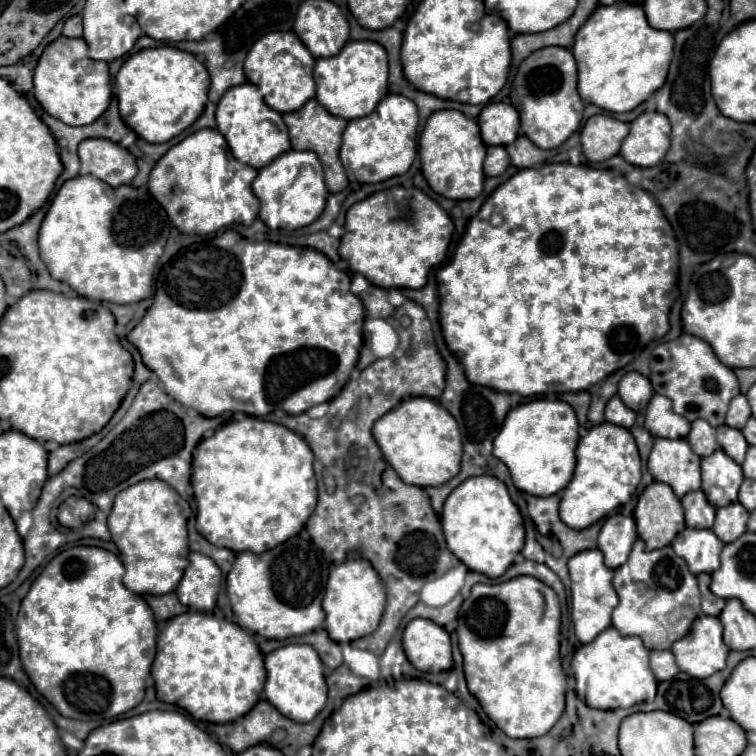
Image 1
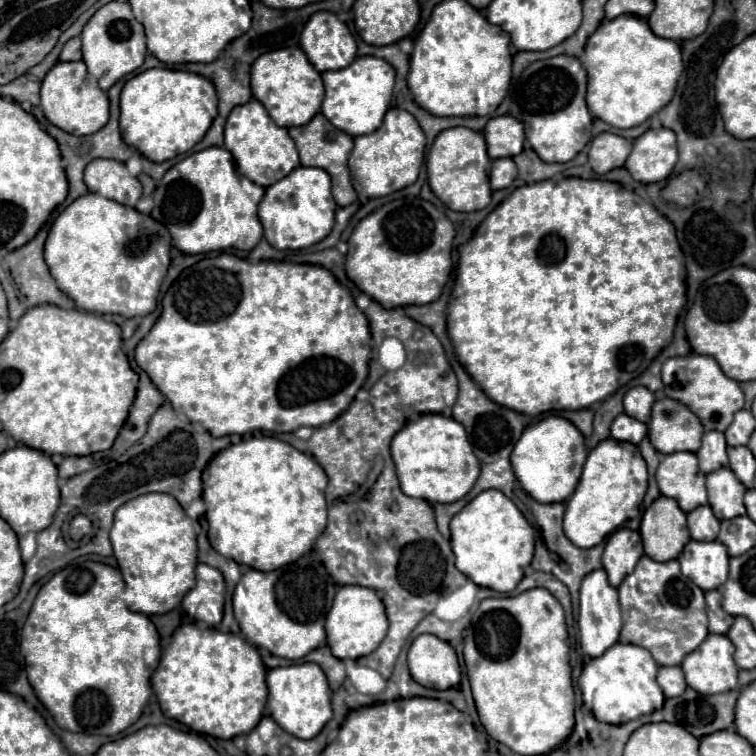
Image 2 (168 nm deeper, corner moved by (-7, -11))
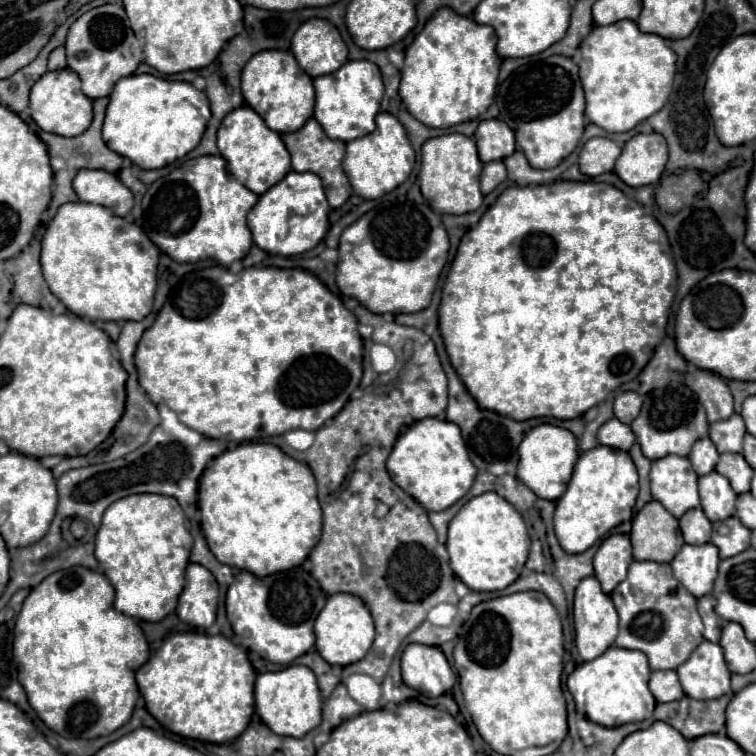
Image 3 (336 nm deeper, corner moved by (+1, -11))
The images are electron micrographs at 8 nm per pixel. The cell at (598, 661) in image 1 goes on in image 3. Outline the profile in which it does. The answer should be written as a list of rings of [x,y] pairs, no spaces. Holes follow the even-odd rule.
[[[609,647],[597,659],[577,665],[567,679],[567,687],[574,698],[576,714],[603,727],[617,727],[631,721],[643,721],[653,715],[657,701],[647,687],[649,677],[651,667],[643,651]]]

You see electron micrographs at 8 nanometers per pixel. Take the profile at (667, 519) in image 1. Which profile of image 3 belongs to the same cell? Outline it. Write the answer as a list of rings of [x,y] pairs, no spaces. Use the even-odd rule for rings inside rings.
[[[649,501],[635,515],[629,537],[637,561],[667,563],[685,543],[679,521],[659,501]]]

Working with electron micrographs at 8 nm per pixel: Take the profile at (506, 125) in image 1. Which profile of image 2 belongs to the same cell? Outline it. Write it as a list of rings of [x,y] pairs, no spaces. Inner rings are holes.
[[[511,115],[491,117],[483,129],[483,137],[487,141],[487,153],[491,159],[515,157],[523,151],[525,143],[523,125]]]

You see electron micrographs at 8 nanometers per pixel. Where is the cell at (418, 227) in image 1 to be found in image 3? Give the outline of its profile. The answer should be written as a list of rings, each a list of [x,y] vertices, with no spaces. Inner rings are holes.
[[[403,199],[403,201],[397,201],[397,203],[389,205],[389,207],[377,207],[377,209],[367,211],[363,217],[359,217],[353,225],[349,225],[349,227],[341,233],[341,239],[339,239],[338,245],[339,258],[337,271],[335,271],[335,275],[337,275],[337,287],[341,289],[343,295],[355,297],[355,299],[357,299],[363,307],[367,307],[371,313],[415,313],[415,311],[425,309],[425,307],[431,303],[431,295],[433,295],[435,285],[437,285],[437,281],[439,281],[439,273],[441,273],[441,269],[443,269],[445,263],[447,263],[447,253],[449,253],[449,237],[447,237],[447,231],[445,231],[445,227],[443,227],[441,215],[437,215],[429,205],[425,205],[425,203],[417,205],[417,203],[413,203],[413,201]]]

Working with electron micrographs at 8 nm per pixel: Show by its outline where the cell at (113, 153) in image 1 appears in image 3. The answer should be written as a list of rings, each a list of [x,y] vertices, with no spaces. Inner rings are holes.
[[[79,171],[73,179],[73,189],[77,191],[81,201],[103,205],[121,217],[125,217],[133,207],[133,193],[121,183],[115,173],[109,171]]]

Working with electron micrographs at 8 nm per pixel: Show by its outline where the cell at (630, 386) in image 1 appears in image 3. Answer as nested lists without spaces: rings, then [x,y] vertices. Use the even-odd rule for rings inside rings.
[[[623,391],[615,397],[615,417],[621,423],[631,423],[641,411],[641,395],[635,391]]]

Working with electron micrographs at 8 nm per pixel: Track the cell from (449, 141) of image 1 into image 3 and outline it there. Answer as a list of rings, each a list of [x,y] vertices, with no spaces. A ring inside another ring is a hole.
[[[449,133],[427,139],[423,143],[423,161],[419,171],[419,187],[423,197],[437,213],[463,215],[481,207],[483,193],[479,189],[479,175],[483,163],[477,155],[477,145],[473,137],[463,133]]]

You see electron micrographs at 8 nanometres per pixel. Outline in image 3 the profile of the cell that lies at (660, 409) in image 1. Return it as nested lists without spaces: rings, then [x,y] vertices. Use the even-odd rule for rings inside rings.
[[[683,385],[671,387],[671,389],[657,389],[645,395],[643,399],[643,407],[639,417],[631,423],[633,433],[637,435],[637,443],[641,445],[641,451],[647,459],[661,459],[669,453],[687,457],[693,443],[697,439],[707,437],[707,417],[705,417],[705,409],[701,407],[701,403],[697,401],[697,397]]]

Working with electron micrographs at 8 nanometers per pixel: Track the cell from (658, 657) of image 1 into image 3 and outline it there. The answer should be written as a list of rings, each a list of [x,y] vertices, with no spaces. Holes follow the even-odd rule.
[[[653,671],[651,681],[649,681],[649,689],[659,703],[677,701],[685,695],[675,671]]]

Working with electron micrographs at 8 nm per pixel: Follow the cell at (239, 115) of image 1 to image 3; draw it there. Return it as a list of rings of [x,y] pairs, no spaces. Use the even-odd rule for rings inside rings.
[[[249,105],[233,109],[221,123],[217,131],[217,147],[221,157],[225,157],[227,167],[231,175],[245,183],[253,193],[261,195],[261,191],[267,191],[273,183],[281,181],[291,171],[291,159],[285,143],[281,141],[281,135],[271,131],[261,115],[257,115]]]

